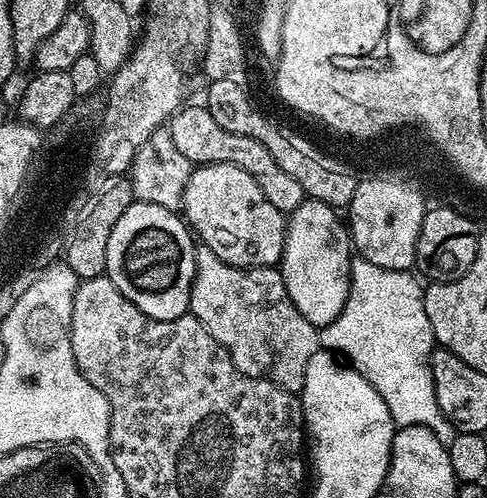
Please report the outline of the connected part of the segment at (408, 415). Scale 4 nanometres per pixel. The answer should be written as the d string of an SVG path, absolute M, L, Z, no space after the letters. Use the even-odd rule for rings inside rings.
M352 257L349 296L337 318L319 330L319 345L346 359L358 374L363 374L365 380L377 388L377 392L381 392L381 400L389 404L389 416L393 416L396 427L424 426L437 436L437 440L441 440L441 444L451 446L457 432L437 404L429 365L431 352L437 343L429 316L425 316L424 287L419 286L418 281L420 279L414 273L377 268L377 264L369 264L369 260Z

